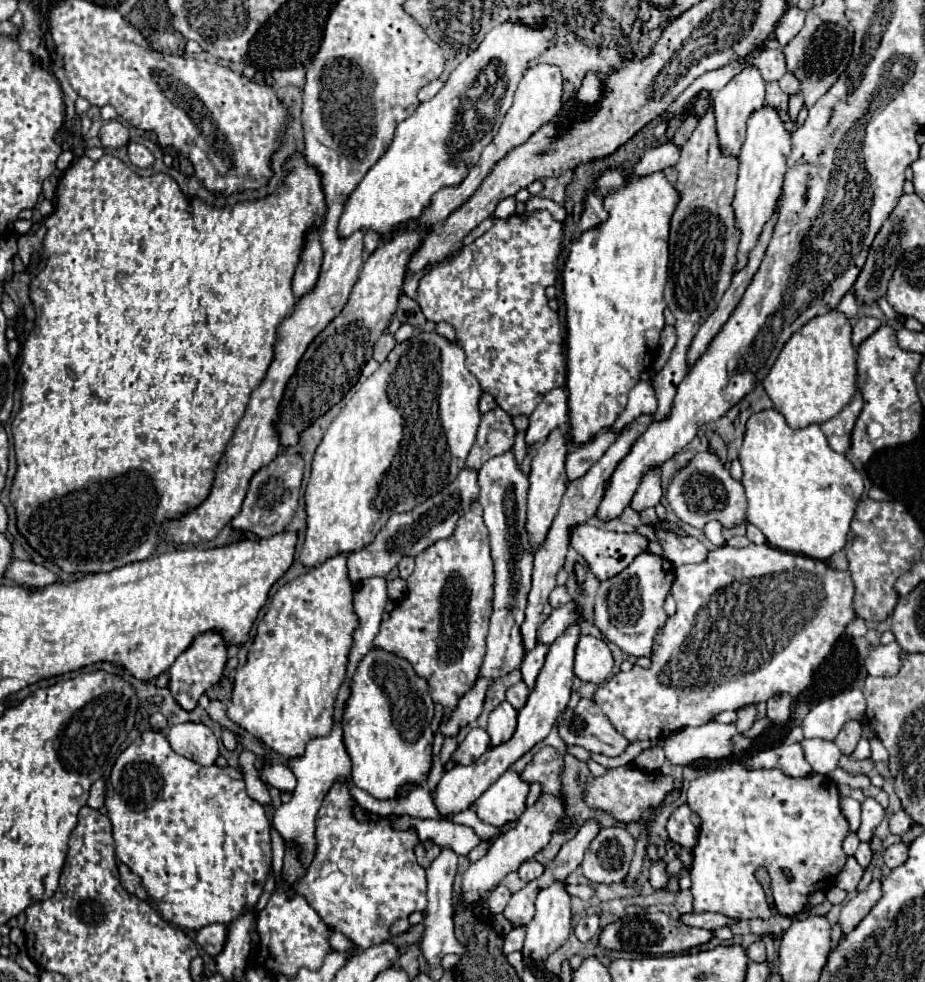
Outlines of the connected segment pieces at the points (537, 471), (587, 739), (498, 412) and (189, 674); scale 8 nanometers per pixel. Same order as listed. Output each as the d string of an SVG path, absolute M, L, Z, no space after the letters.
M554 428L550 432L550 436L546 438L546 442L538 448L536 456L532 458L532 472L530 472L530 490L528 490L528 534L532 536L532 546L534 550L540 546L540 540L544 540L544 536L548 534L548 528L558 512L560 506L560 498L566 490L568 484L568 476L566 476L566 454L568 454L568 446L564 440L564 432L560 428Z
M580 698L576 708L562 710L556 726L566 744L582 746L588 752L620 756L630 746L630 742L608 724L608 718L590 698Z
M500 406L486 412L480 420L476 444L468 454L466 468L478 470L488 458L510 450L514 444L514 436L516 436L516 428L508 412L504 412Z
M208 630L200 636L196 636L196 640L190 644L190 648L186 648L178 658L176 662L170 666L170 682L168 682L168 688L172 692L172 696L176 698L176 702L184 708L184 710L192 710L196 708L198 704L198 698L210 688L214 686L220 676L222 676L222 670L224 670L224 664L226 664L226 654L228 654L228 646L222 638L220 632L216 630Z

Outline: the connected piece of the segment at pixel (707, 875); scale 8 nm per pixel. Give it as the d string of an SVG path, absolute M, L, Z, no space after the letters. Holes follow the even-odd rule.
M732 762L724 768L706 772L688 786L688 806L702 818L698 844L690 868L694 912L718 912L734 920L770 918L772 906L764 888L756 880L756 870L766 868L772 880L772 900L778 914L796 916L808 904L812 892L826 892L846 862L842 842L848 836L848 820L840 810L838 786L830 776L810 774L792 778L776 768L750 770L742 762ZM782 868L790 868L794 880L782 876Z

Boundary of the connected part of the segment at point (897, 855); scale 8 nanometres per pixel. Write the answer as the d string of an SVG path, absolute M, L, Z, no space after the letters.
M898 842L898 844L892 844L884 850L882 854L882 860L888 868L896 868L900 864L904 864L904 860L908 860L908 846L904 842Z

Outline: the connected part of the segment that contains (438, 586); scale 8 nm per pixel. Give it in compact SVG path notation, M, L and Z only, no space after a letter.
M472 502L470 510L460 516L452 536L434 542L416 556L416 568L408 578L408 596L392 610L388 620L382 622L378 636L374 638L376 648L396 652L406 658L418 676L424 676L432 688L432 700L444 706L444 718L450 716L452 708L468 688L472 688L480 664L486 652L486 632L492 614L492 592L494 592L494 562L490 556L488 528L482 520L480 504Z

